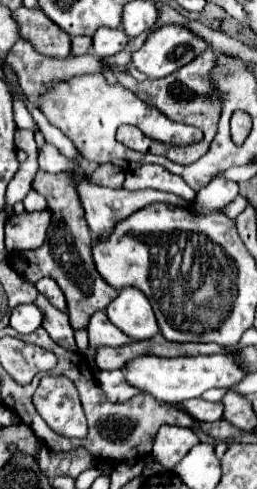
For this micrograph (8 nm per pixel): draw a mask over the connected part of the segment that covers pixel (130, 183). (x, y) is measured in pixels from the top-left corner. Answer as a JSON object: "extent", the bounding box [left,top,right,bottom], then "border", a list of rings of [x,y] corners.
{"extent":[122,165,196,201],"border":[[[144,165],[134,173],[126,173],[126,181],[122,183],[122,189],[126,191],[138,191],[138,189],[170,191],[188,201],[196,197],[196,193],[182,181],[182,177],[168,173],[160,165]]]}

